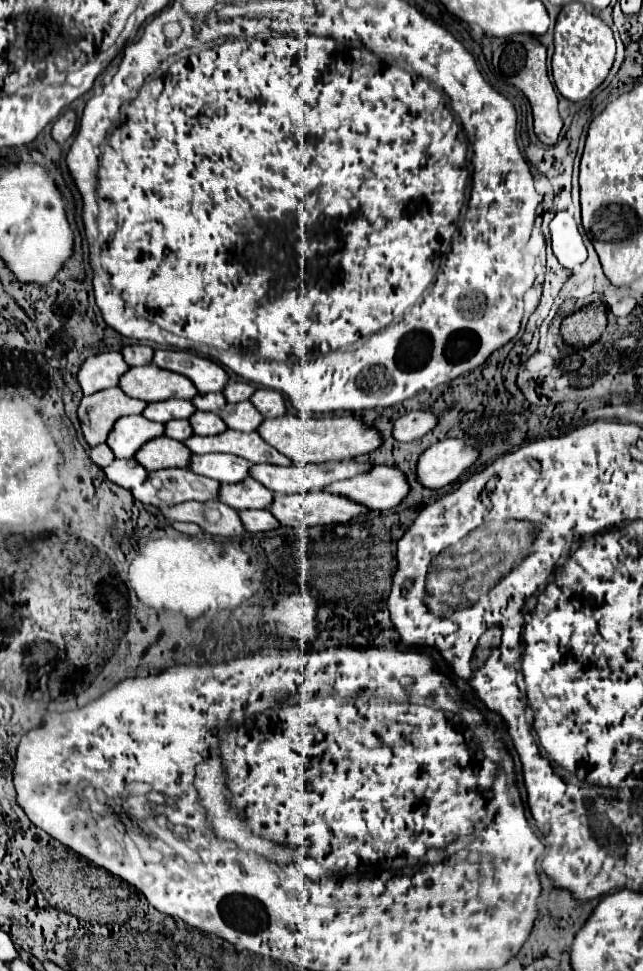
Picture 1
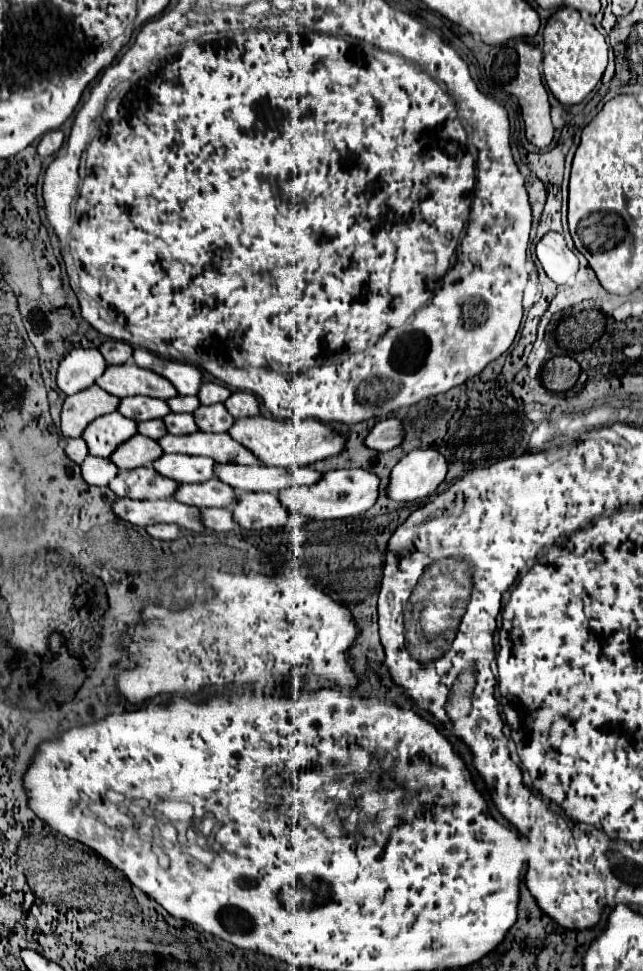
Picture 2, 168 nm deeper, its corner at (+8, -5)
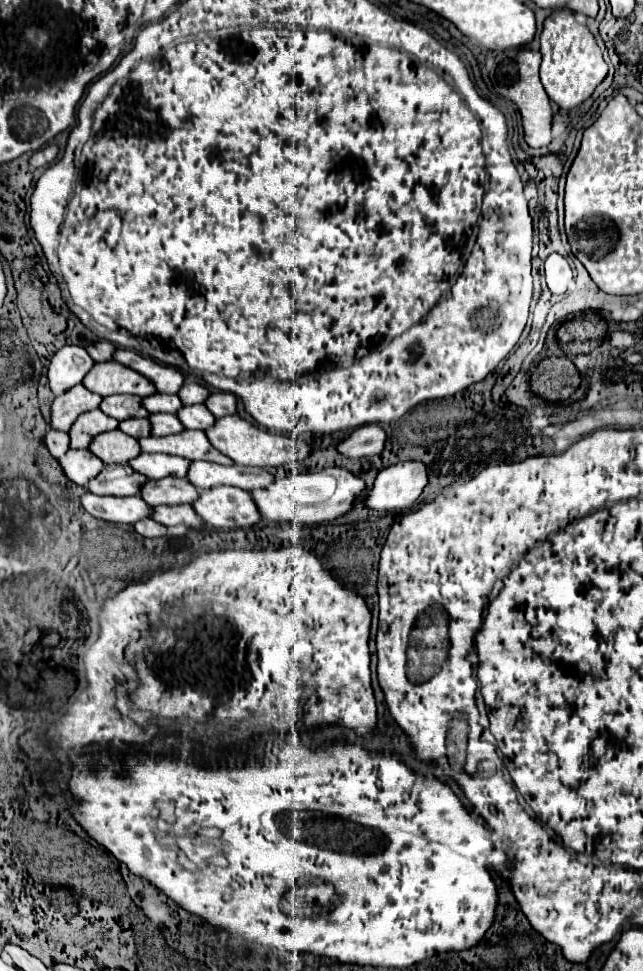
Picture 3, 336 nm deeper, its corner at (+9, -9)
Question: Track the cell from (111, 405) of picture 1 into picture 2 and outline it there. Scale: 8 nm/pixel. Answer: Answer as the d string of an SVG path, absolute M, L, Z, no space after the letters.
M93 384L91 388L67 396L61 410L61 432L65 438L81 438L91 420L111 414L119 408L119 398Z

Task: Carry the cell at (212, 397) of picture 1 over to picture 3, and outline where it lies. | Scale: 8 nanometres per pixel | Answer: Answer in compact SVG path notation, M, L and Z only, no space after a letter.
M152 394L148 398L142 398L142 406L148 410L148 412L178 412L182 408L182 402L176 394Z

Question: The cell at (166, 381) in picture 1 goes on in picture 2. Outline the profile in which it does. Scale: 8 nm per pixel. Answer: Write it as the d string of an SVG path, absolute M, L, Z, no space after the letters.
M123 364L123 366L109 366L103 376L99 376L97 386L101 386L105 392L127 398L127 396L151 396L151 398L175 398L175 386L169 384L163 376L143 370L135 364Z

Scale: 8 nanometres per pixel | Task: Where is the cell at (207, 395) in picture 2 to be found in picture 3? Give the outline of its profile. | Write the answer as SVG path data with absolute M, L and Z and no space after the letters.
M188 382L178 390L178 398L182 400L182 404L202 404L202 400L206 400L208 394L208 388L196 382Z

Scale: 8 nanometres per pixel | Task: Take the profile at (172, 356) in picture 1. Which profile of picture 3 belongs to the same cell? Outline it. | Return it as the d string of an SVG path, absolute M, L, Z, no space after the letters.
M116 348L114 352L114 360L136 370L138 374L146 376L158 392L164 392L164 394L176 394L180 390L180 386L184 384L184 378L182 374L172 368L172 366L162 366L150 358L144 358L140 354L136 354L134 350L126 350L126 348Z

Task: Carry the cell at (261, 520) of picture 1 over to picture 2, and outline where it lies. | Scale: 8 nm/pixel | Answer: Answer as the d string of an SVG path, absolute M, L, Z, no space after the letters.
M207 508L203 510L203 524L211 532L233 532L239 530L229 508Z

